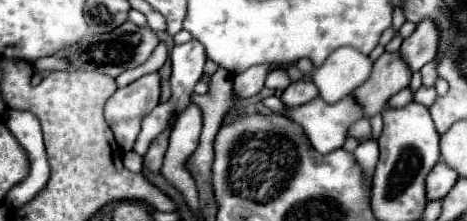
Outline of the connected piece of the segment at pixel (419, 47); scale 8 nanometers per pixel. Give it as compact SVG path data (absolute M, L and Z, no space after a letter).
M424 18L416 26L414 34L402 42L400 54L406 60L406 64L410 66L410 70L416 72L436 56L438 44L440 44L440 28L438 28L436 20Z

